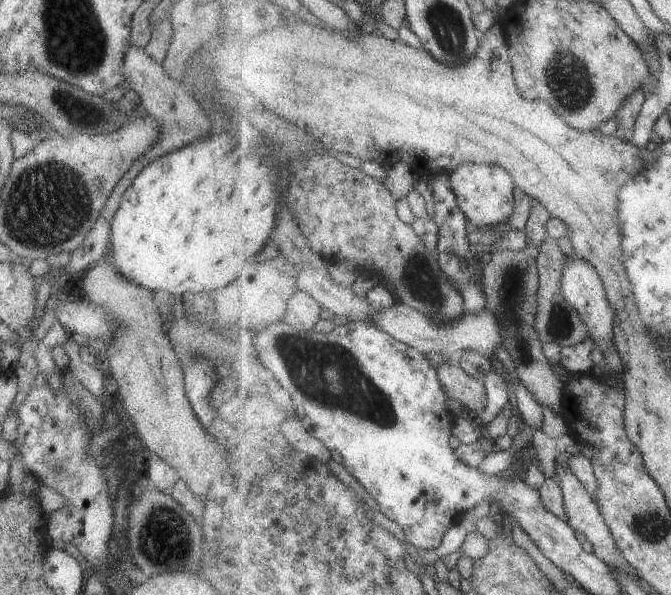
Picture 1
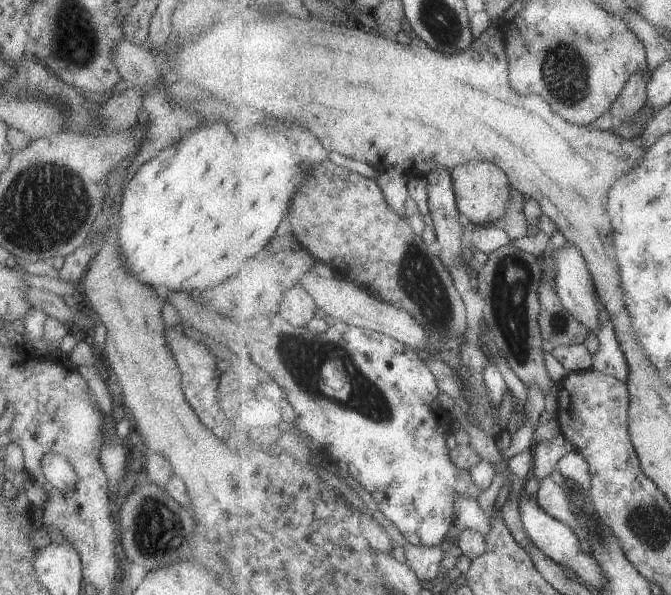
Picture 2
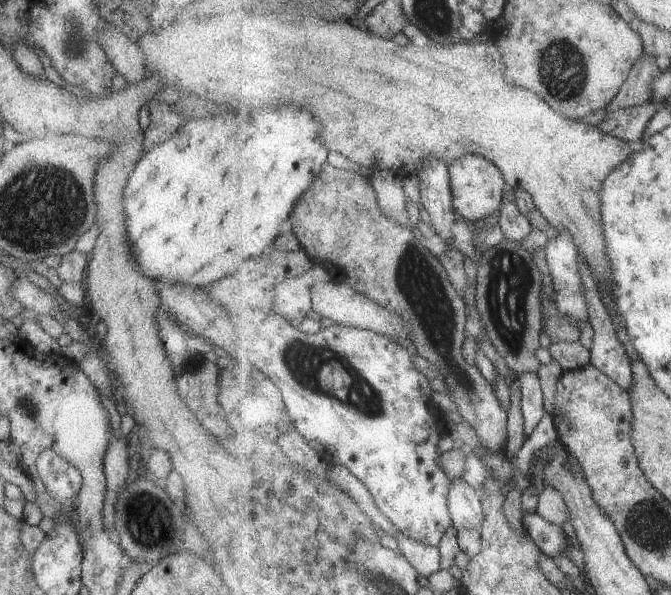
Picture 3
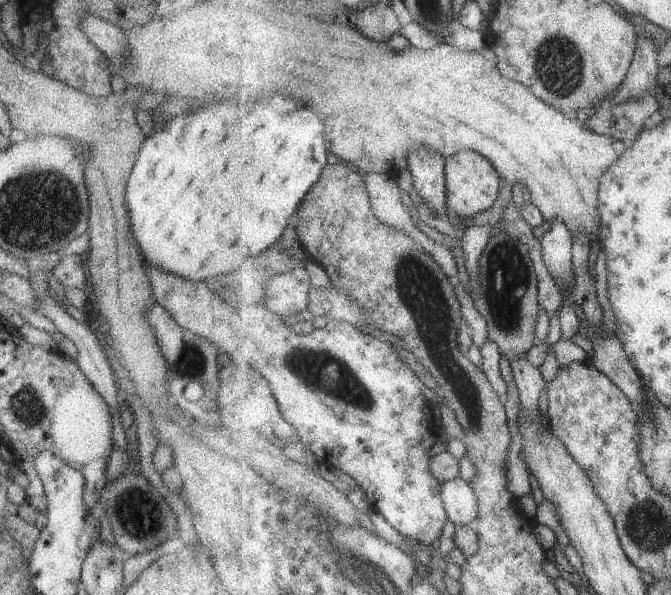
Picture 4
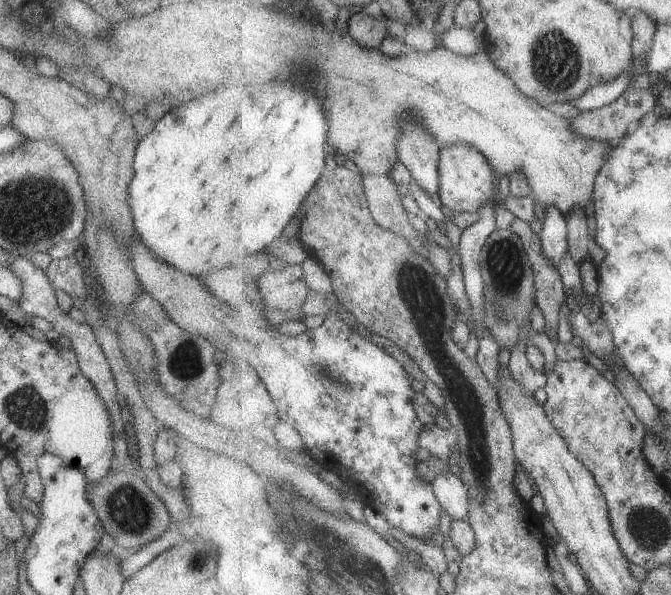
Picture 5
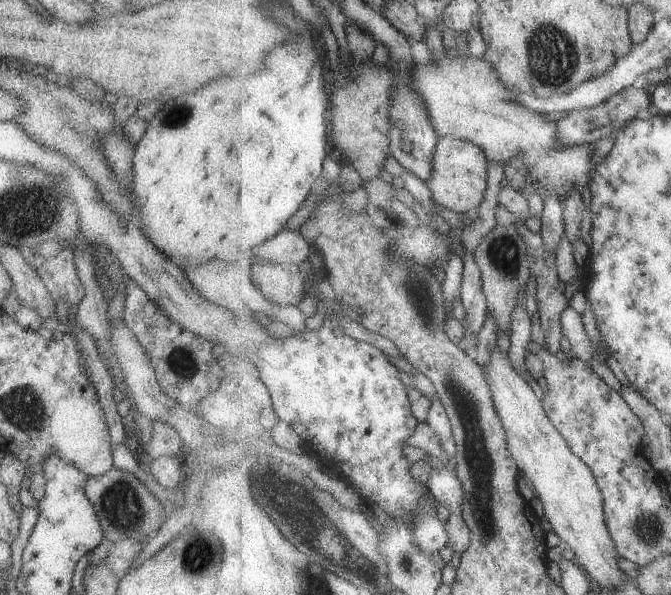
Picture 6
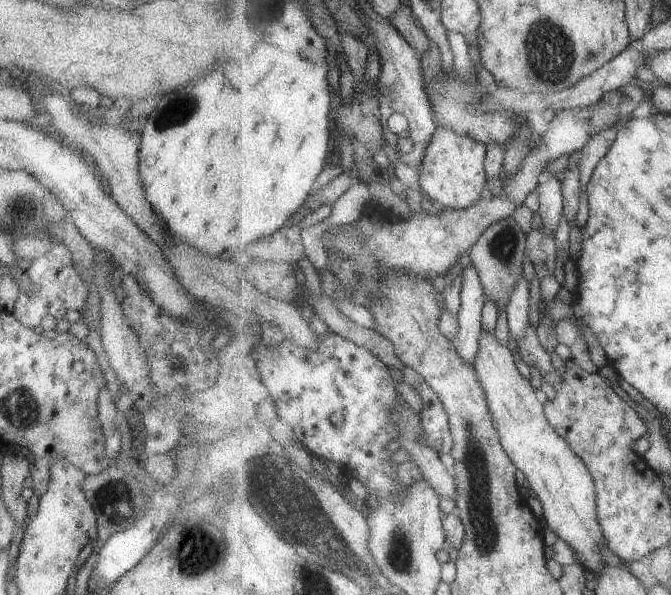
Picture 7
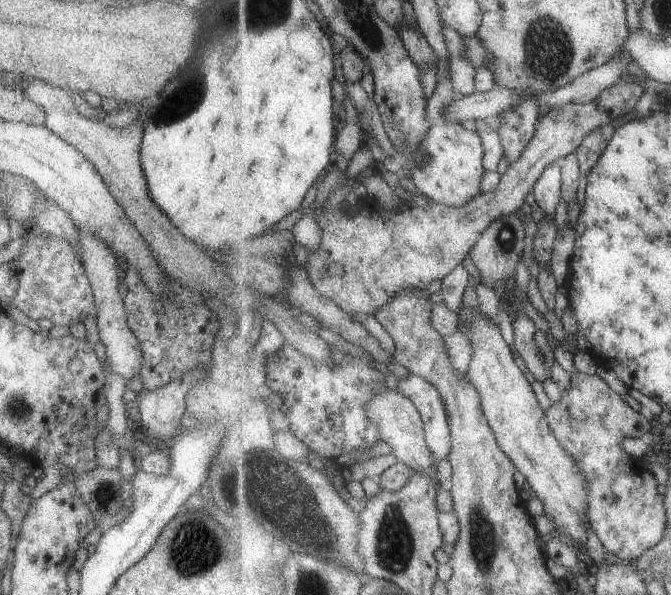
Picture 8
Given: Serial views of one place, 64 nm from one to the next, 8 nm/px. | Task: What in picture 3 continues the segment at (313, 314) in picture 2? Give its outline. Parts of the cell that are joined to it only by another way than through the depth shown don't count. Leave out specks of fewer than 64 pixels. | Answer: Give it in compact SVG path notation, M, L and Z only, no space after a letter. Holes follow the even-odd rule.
M319 261L305 275L300 275L280 283L274 290L275 299L272 312L283 316L287 321L302 322L312 312L313 302L311 288L313 285L334 280Z

